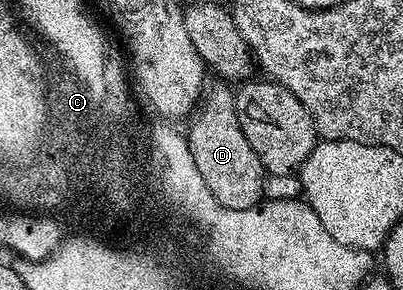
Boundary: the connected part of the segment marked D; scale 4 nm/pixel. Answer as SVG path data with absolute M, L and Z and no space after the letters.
M224 81L214 83L205 92L193 116L195 119L186 131L188 146L215 201L228 210L249 210L263 202L268 172L238 123L233 88Z

